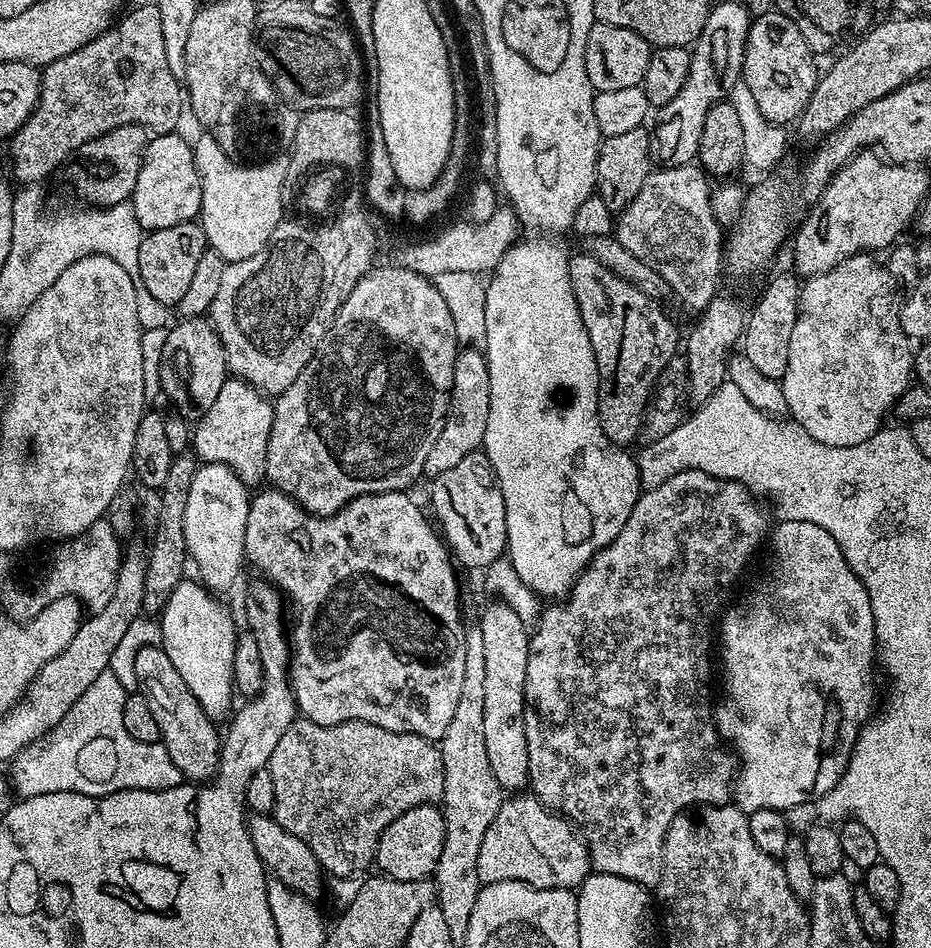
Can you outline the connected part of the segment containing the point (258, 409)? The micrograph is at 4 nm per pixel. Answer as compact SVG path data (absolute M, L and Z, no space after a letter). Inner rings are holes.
M229 378L210 410L195 425L191 451L197 461L205 464L225 464L238 474L244 484L263 485L266 480L266 448L274 426L274 404L245 380Z

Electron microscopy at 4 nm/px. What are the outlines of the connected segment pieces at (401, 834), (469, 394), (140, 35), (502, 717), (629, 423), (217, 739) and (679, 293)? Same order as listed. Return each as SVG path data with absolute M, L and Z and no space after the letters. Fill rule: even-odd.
M435 803L414 806L414 810L406 810L402 818L394 818L394 822L382 830L376 847L375 867L383 875L402 882L429 879L438 866L438 858L442 858L445 838L443 811Z
M479 347L457 351L454 362L454 382L448 403L448 417L442 426L442 434L438 434L438 442L430 449L426 458L424 476L435 478L438 474L446 474L466 458L466 454L477 451L483 445L486 434L486 418L490 418L490 374L488 360Z
M148 2L141 8L136 8L133 12L125 11L123 15L117 19L108 31L104 32L98 38L94 38L90 42L86 42L86 46L82 46L78 50L74 50L74 54L66 54L66 58L58 58L54 62L43 65L42 75L40 77L40 97L36 103L36 109L30 114L30 118L26 118L26 122L18 131L10 137L10 145L12 144L12 172L16 175L15 183L20 186L36 186L44 180L60 163L63 165L80 147L86 142L90 142L94 138L98 138L102 134L106 134L110 130L114 130L118 126L126 126L127 124L141 124L143 128L151 130L156 134L172 134L177 131L176 128L180 124L180 115L186 112L186 96L182 91L181 81L174 74L174 70L170 70L170 62L166 60L166 46L162 43L162 14L155 3Z
M495 603L486 605L478 620L486 657L486 755L490 758L490 770L494 770L494 778L498 778L501 788L505 793L516 794L523 789L520 787L528 784L530 770L530 754L526 750L526 722L523 719L530 628L506 603Z
M579 255L568 261L570 286L598 362L600 430L612 444L628 446L639 437L652 389L664 367L673 363L672 355L682 336L676 333L676 324L664 313L660 300L650 299L638 286L623 280L593 256Z
M159 645L144 646L134 661L134 674L139 691L150 706L150 714L154 714L154 722L158 722L160 740L164 749L170 754L174 766L188 782L208 782L215 777L216 769L222 764L222 736L216 733L217 725L202 710L198 698L182 682L182 674L174 670L174 662Z
M695 163L673 168L660 166L649 172L646 182L642 182L642 186L635 189L633 196L636 197L625 206L624 213L621 216L619 213L615 221L616 239L630 250L630 254L634 254L634 258L642 258L646 266L658 270L673 297L676 295L688 308L702 310L721 291L720 268L722 272L726 264L726 236L714 214L709 177L704 169Z

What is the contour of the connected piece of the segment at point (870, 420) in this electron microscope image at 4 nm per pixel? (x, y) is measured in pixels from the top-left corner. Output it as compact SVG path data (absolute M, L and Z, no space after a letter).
M872 254L846 258L846 262L842 262L842 266L834 266L834 270L830 270L826 274L807 277L800 290L800 313L794 322L794 334L790 334L790 362L786 362L786 374L782 381L788 403L787 415L801 428L804 428L810 434L810 438L814 438L826 446L858 446L858 442L866 442L870 439L873 434L880 431L882 425L887 421L884 419L890 416L900 401L901 394L914 380L914 348L900 325L902 296L896 293L898 283L888 273L887 267L881 261L879 264L876 259L877 257Z

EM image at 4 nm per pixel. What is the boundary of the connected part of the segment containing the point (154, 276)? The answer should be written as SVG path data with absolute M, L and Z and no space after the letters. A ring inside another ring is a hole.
M196 222L144 232L138 246L138 283L146 286L150 298L175 306L190 287L198 258L202 258L205 250L204 230Z

